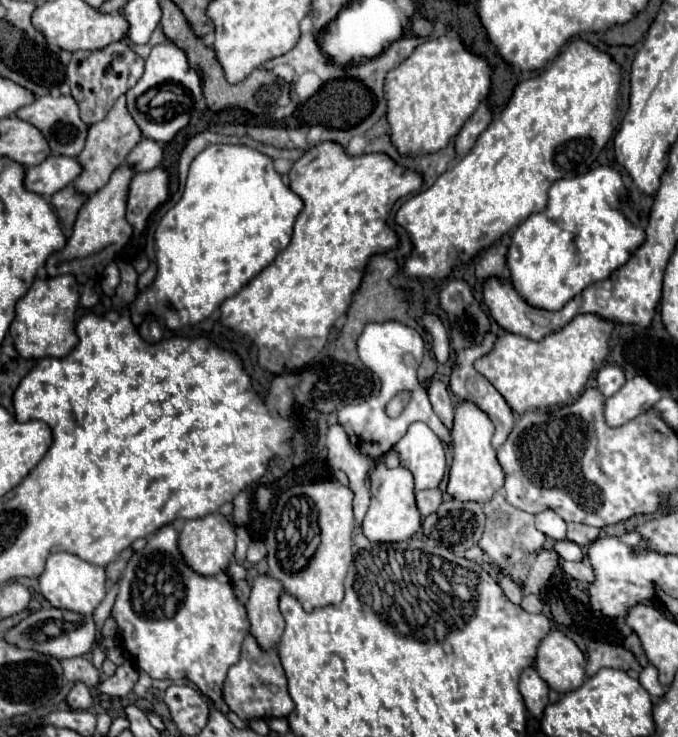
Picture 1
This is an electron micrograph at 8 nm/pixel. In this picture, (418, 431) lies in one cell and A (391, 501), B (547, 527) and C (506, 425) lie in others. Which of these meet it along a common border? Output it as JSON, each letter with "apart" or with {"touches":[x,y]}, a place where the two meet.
{"A":{"touches":[410,473]},"B":"apart","C":"apart"}

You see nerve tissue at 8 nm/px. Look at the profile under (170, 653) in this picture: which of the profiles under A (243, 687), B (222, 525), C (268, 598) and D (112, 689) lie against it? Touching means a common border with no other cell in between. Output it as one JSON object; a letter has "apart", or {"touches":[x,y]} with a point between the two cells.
{"A":{"touches":[231,667]},"B":{"touches":[188,565]},"C":{"touches":[247,618]},"D":{"touches":[134,664]}}

